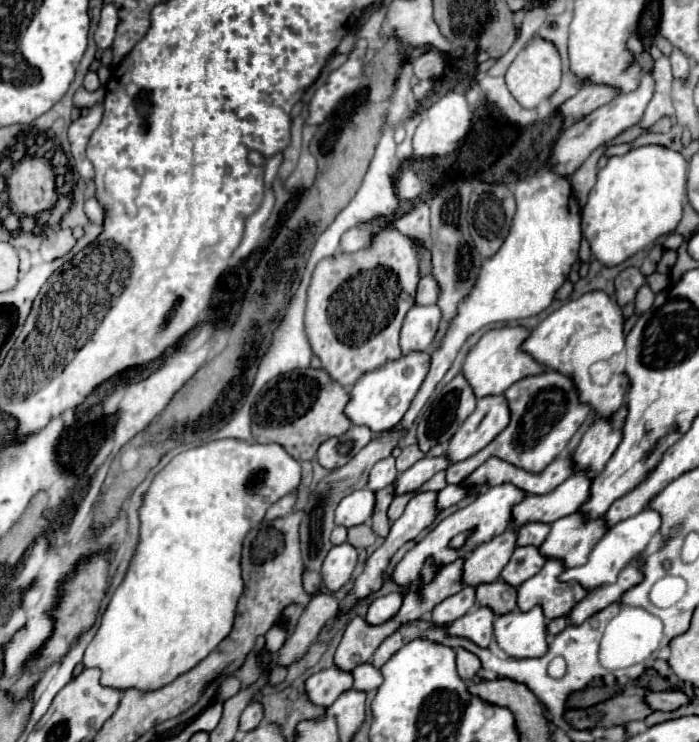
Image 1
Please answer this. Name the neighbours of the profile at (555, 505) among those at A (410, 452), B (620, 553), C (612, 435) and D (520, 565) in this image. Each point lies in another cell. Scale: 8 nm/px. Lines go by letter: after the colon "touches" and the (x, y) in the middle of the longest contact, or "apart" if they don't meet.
A: apart
B: apart
C: touches (586, 472)
D: apart

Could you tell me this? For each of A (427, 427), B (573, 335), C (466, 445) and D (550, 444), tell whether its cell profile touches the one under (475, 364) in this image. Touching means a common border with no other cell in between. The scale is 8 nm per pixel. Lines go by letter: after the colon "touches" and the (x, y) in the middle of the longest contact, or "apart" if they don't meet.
A: touches (468, 384)
B: touches (528, 353)
C: touches (490, 394)
D: touches (523, 378)

